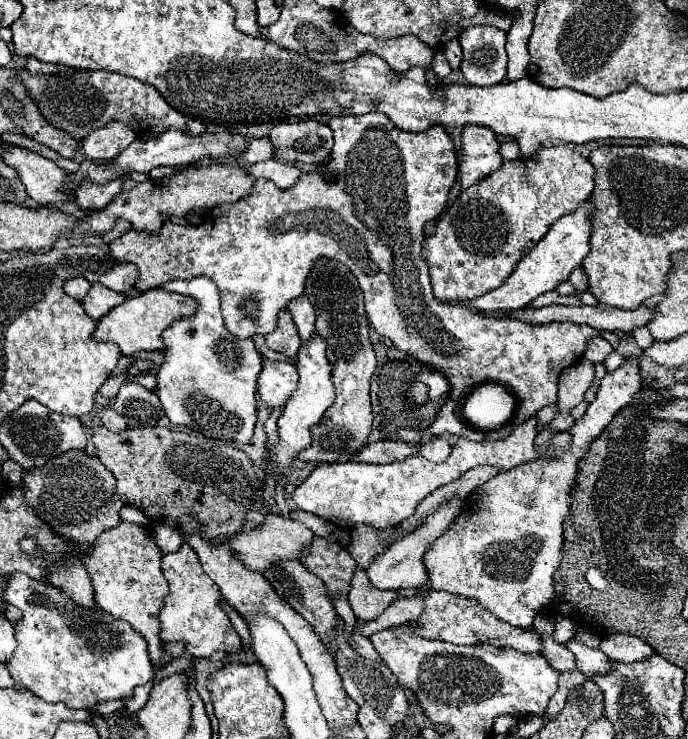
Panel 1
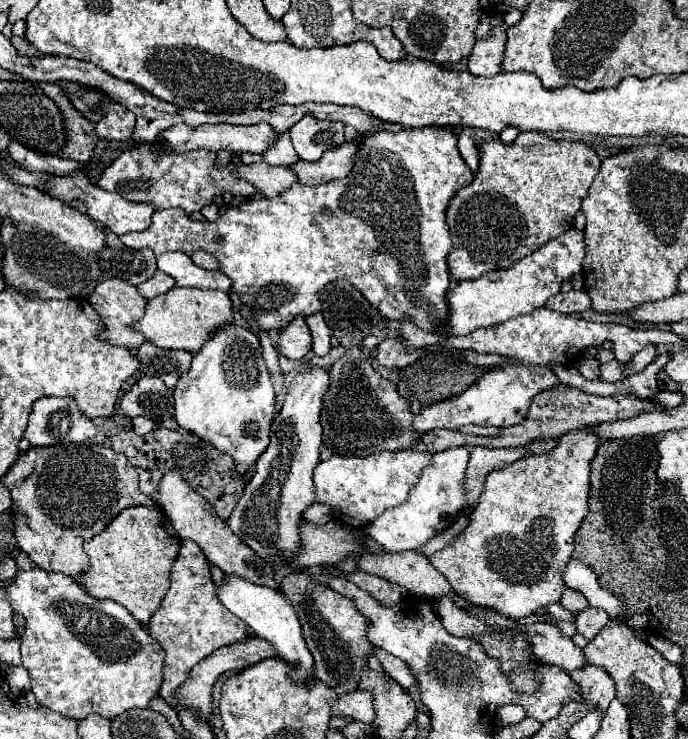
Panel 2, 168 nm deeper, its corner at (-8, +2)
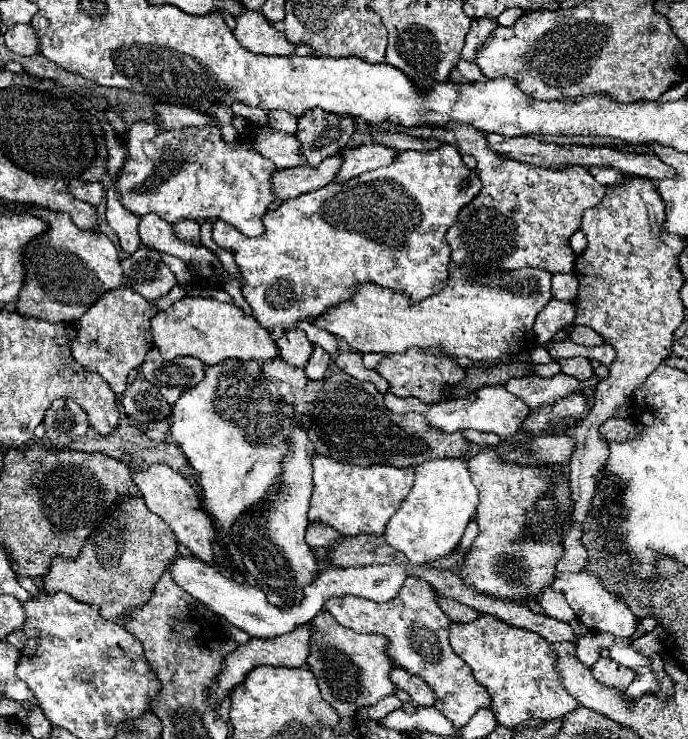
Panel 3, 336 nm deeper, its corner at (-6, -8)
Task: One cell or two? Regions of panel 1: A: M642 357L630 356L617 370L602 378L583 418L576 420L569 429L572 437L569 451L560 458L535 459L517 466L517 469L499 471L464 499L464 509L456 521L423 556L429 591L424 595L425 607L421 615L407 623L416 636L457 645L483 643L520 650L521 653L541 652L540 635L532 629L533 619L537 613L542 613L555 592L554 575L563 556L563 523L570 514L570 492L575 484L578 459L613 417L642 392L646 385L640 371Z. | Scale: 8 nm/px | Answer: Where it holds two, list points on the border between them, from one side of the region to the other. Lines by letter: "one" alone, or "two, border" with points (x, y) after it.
A: two, border (429, 588), (474, 597), (500, 619), (517, 627), (531, 629)

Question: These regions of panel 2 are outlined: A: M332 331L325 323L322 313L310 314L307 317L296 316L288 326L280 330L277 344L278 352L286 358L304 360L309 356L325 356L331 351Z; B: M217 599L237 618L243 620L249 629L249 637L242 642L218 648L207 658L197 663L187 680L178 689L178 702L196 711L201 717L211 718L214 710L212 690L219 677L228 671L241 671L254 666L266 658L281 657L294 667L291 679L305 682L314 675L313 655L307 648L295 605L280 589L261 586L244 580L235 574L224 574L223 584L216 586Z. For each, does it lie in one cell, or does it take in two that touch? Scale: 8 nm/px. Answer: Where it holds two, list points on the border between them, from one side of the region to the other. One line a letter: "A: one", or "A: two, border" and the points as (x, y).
A: two, border (305, 317), (304, 320), (311, 334), (311, 355)
B: two, border (251, 634), (259, 635), (265, 639), (276, 650), (278, 656)

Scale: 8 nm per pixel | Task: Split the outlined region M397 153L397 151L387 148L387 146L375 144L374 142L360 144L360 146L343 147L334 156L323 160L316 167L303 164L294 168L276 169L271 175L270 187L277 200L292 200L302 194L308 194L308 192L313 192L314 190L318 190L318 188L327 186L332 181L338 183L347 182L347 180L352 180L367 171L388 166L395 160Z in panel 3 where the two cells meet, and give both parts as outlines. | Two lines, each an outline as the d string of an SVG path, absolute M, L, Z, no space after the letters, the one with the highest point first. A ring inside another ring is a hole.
M372 142L370 144L360 144L360 146L343 147L339 153L341 168L337 171L334 181L342 183L367 171L388 166L395 160L398 152L387 148L387 146Z
M340 153L323 160L319 166L303 164L299 167L276 169L271 175L270 187L277 200L292 200L327 186L341 168Z

